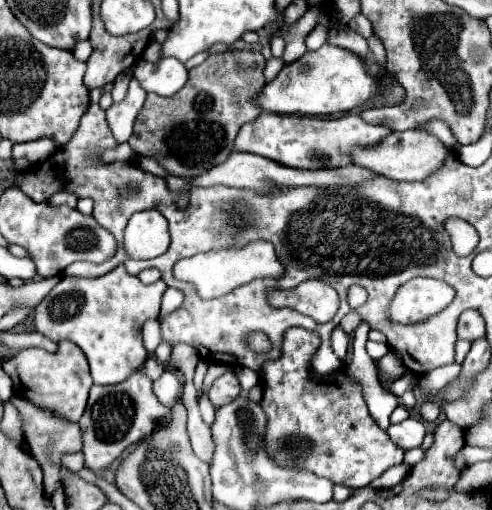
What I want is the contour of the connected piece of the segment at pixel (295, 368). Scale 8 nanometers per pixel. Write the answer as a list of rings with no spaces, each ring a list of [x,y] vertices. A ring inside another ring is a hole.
[[[288,328],[280,358],[262,366],[262,408],[268,416],[266,448],[278,464],[306,468],[346,488],[364,488],[388,468],[402,464],[404,450],[372,420],[356,380],[342,370],[330,376],[314,374],[312,356],[318,346],[320,336],[316,332]]]

